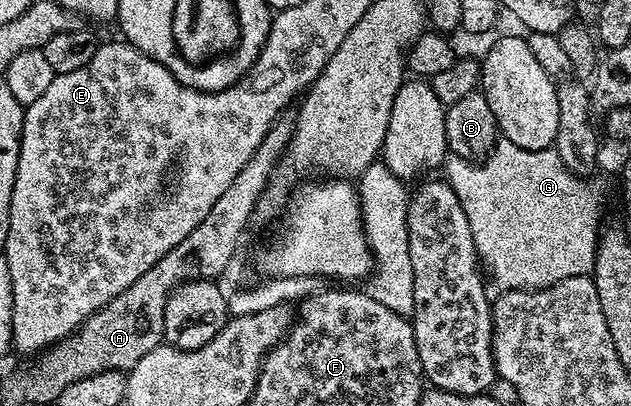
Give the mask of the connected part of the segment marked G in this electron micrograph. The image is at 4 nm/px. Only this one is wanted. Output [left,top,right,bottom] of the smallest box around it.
[466,137,602,292]

